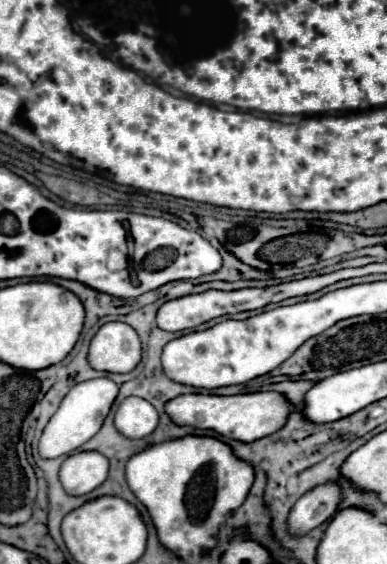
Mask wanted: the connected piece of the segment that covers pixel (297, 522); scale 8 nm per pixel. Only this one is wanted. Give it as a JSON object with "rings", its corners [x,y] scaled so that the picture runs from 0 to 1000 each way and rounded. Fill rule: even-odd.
{"rings":[[[868,856],[822,860],[817,867],[780,878],[744,910],[744,945],[755,952],[780,952],[801,945],[811,934],[832,931],[873,906],[879,892],[879,863]]]}

